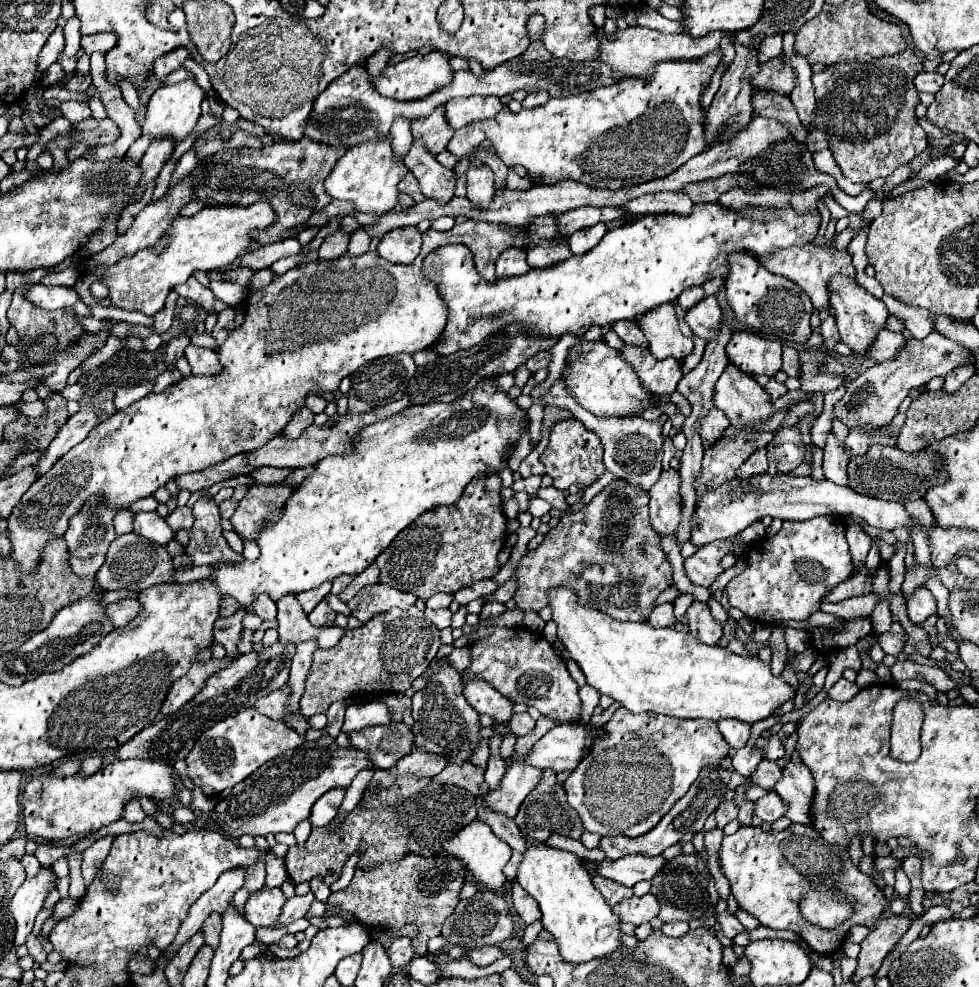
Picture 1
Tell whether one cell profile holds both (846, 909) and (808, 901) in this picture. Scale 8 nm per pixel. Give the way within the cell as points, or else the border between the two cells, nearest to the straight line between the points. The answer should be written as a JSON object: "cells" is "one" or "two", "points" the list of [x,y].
{"cells":"one","points":[[827,909]]}

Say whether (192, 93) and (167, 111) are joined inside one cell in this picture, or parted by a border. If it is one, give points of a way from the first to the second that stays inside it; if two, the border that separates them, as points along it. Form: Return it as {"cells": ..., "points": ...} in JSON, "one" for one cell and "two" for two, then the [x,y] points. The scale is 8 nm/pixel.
{"cells":"one","points":[[179,106]]}

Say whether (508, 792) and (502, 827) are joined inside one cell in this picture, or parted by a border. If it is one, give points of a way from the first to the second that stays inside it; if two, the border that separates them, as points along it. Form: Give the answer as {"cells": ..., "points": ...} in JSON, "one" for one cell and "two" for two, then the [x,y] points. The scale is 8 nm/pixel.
{"cells":"two","points":[[486,794],[486,806],[489,806],[494,811],[502,812],[502,814],[505,814],[508,818],[514,818]]}

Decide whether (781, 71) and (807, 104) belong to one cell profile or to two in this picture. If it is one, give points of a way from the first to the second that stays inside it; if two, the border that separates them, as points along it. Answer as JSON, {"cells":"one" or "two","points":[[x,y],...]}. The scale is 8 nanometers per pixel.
{"cells":"two","points":[[782,56],[784,60],[787,60],[793,66],[794,72],[796,73],[796,85],[793,89],[793,92],[789,96]]}

